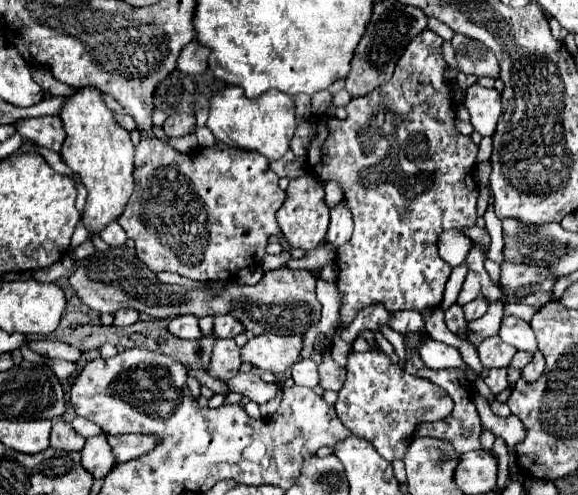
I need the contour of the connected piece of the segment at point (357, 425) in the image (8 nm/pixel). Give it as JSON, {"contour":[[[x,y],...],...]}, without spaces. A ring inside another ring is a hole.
{"contour":[[[383,351],[349,353],[347,379],[338,393],[335,411],[338,418],[353,435],[370,441],[387,461],[403,459],[403,453],[413,439],[413,431],[423,421],[445,419],[453,409],[453,399],[445,389],[405,373]]]}

